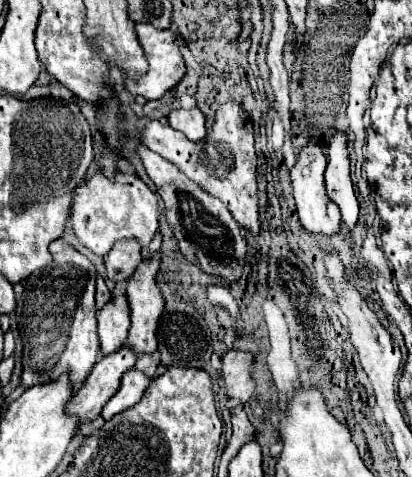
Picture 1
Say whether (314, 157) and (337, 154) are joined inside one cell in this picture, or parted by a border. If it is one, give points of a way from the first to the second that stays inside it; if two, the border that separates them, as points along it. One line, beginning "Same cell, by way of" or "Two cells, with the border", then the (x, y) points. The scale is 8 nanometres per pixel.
Two cells, with the border (326, 151), (327, 166), (324, 174), (325, 185), (330, 200), (337, 204), (337, 209), (340, 209), (341, 222)

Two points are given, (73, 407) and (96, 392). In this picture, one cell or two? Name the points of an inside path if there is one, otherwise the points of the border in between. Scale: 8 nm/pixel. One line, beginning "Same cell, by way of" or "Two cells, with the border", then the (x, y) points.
Same cell, by way of (86, 406)

